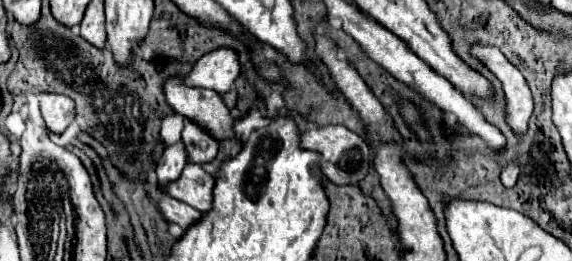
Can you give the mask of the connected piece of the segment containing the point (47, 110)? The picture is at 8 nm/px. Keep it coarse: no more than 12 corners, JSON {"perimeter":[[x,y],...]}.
{"perimeter":[[37,94],[47,128],[61,134],[73,120],[69,96]]}

